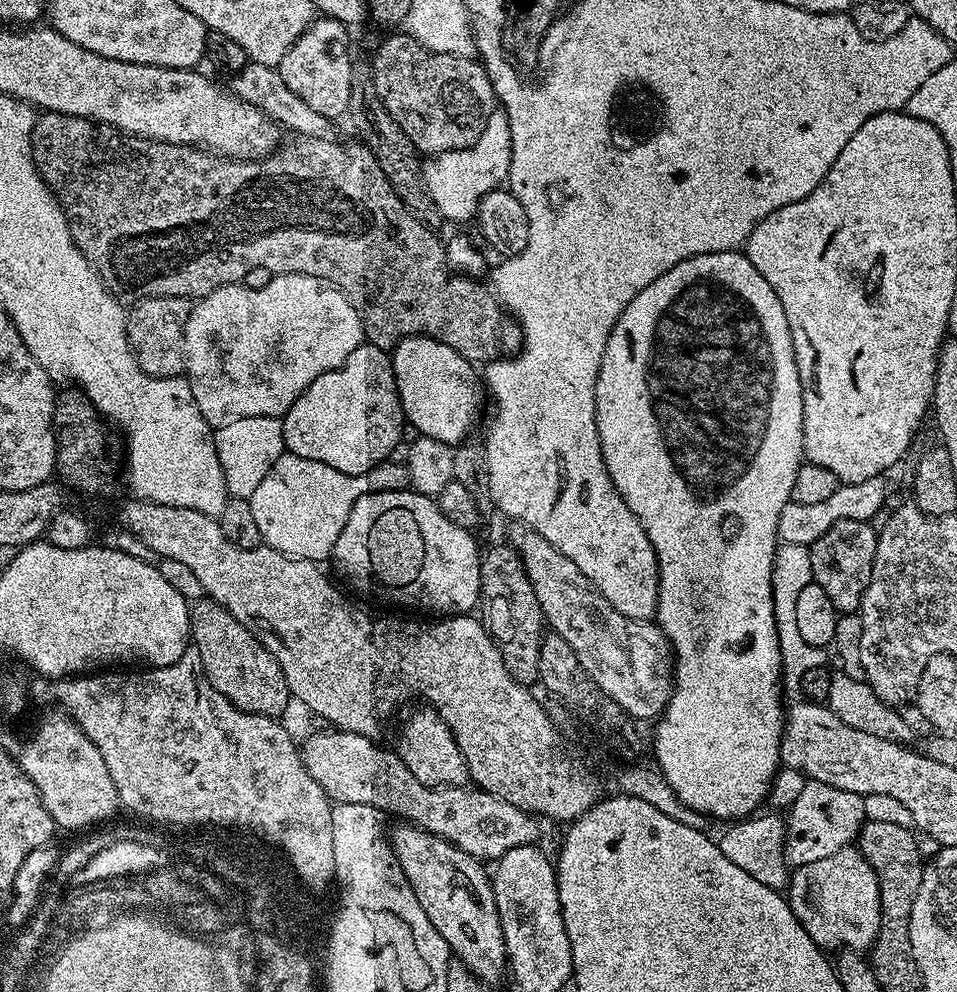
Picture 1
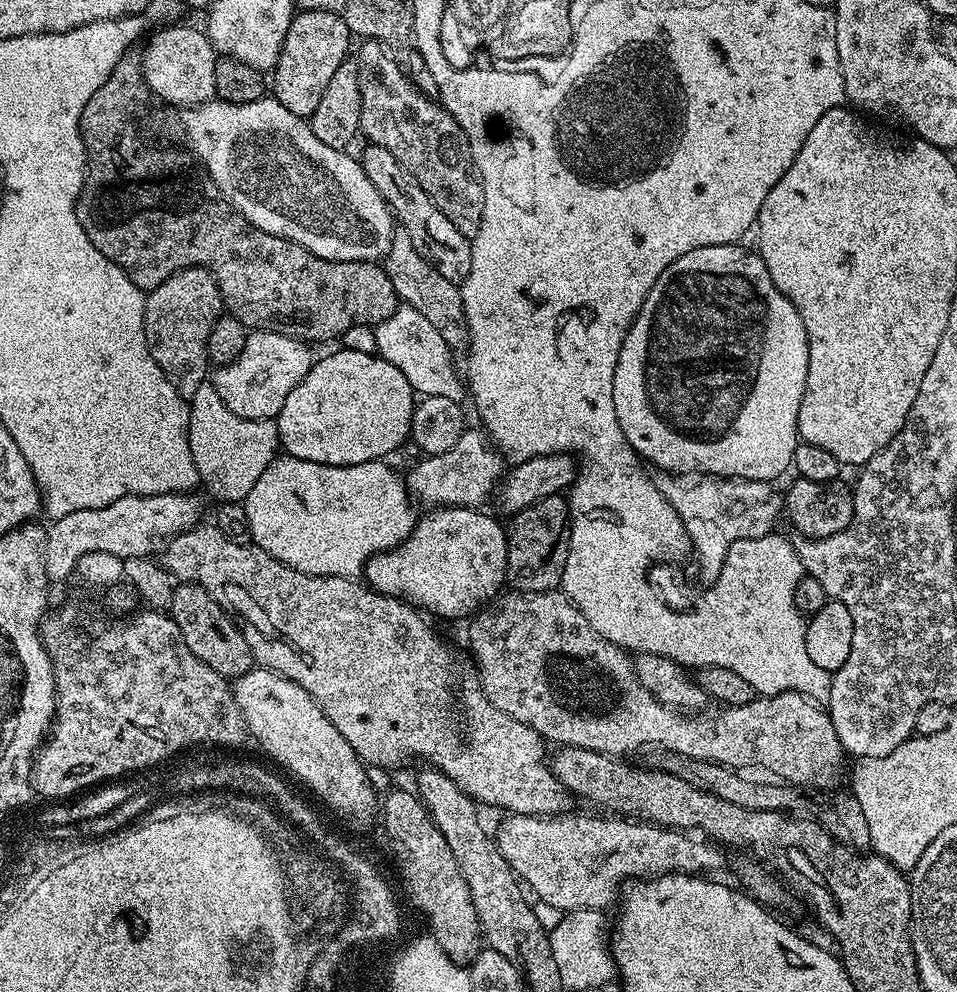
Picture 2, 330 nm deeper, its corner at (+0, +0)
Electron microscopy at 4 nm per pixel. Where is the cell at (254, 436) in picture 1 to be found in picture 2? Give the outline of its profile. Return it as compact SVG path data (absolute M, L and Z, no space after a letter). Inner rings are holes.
M206 382L189 399L188 441L196 475L221 503L241 503L248 496L266 466L279 451L279 436L273 419L244 419L225 406L215 385Z

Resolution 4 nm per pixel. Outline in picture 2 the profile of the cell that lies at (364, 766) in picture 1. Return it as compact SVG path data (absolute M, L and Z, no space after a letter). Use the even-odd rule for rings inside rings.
M508 814L501 822L500 829L494 832L502 858L506 858L512 871L530 892L532 887L531 895L536 895L542 903L552 908L560 908L561 913L579 908L608 910L627 880L647 882L674 872L712 874L715 868L724 864L724 856L720 853L723 851L719 847L700 838L691 840L688 837L691 835L680 830L659 828L656 824L627 818L603 820L604 816L600 814L568 815Z

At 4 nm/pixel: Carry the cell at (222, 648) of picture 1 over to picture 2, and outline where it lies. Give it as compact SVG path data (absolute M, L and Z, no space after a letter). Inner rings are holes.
M177 583L176 589L173 590L173 600L167 611L178 626L178 630L182 630L182 638L186 646L190 646L193 654L202 662L206 662L210 670L225 678L245 676L247 672L252 671L254 661L246 638L237 628L236 621L201 584Z

